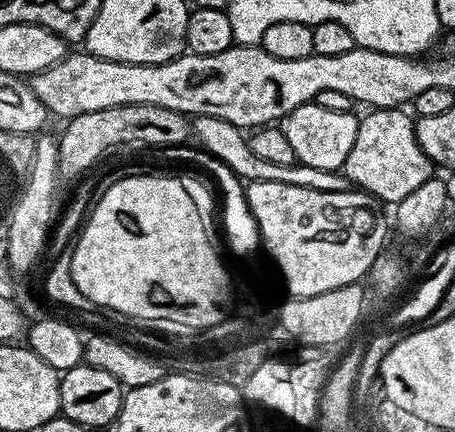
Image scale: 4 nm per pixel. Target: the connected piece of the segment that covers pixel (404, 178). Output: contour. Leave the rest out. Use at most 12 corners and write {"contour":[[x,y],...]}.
{"contour":[[371,109],[344,167],[351,187],[397,204],[432,176],[415,119]]}

